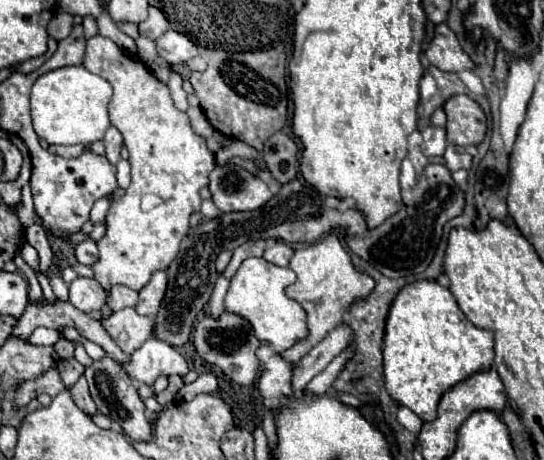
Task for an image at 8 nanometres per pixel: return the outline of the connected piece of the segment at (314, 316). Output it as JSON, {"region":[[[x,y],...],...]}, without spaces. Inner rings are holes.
{"region":[[[328,235],[322,241],[308,245],[306,249],[298,249],[290,261],[290,267],[294,269],[298,281],[294,285],[290,285],[290,289],[286,289],[286,293],[294,301],[298,301],[308,313],[308,337],[298,341],[294,347],[290,347],[284,353],[284,357],[288,361],[296,363],[318,341],[322,341],[322,337],[326,337],[334,327],[338,327],[344,321],[344,315],[348,313],[348,309],[354,301],[362,301],[372,293],[374,279],[368,273],[358,271],[354,267],[350,253],[346,251],[346,247],[340,243],[340,239],[336,235]]]}

